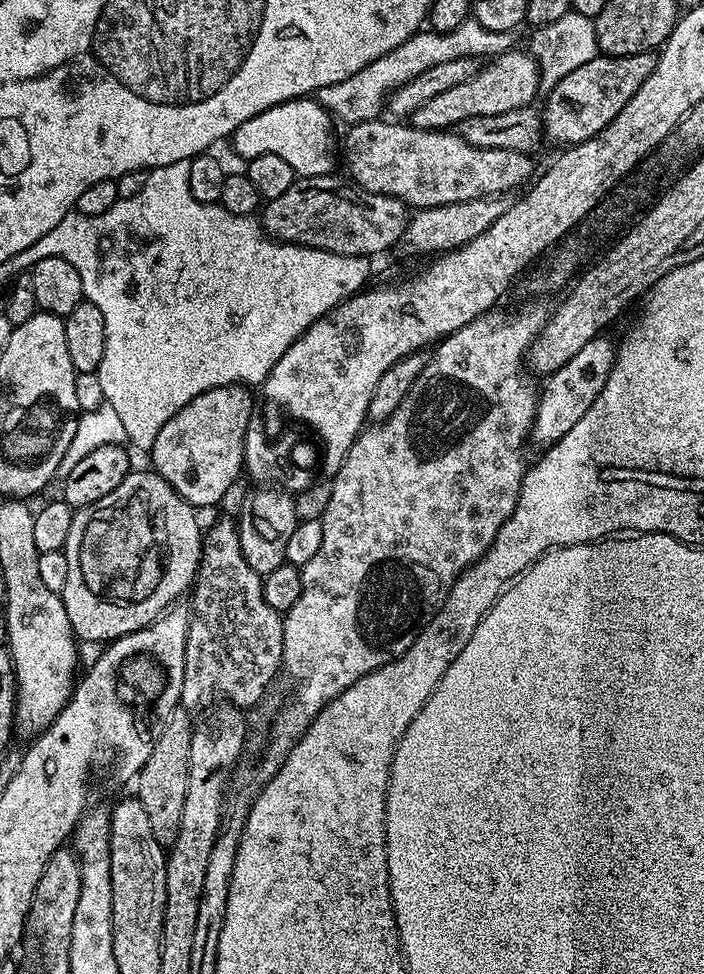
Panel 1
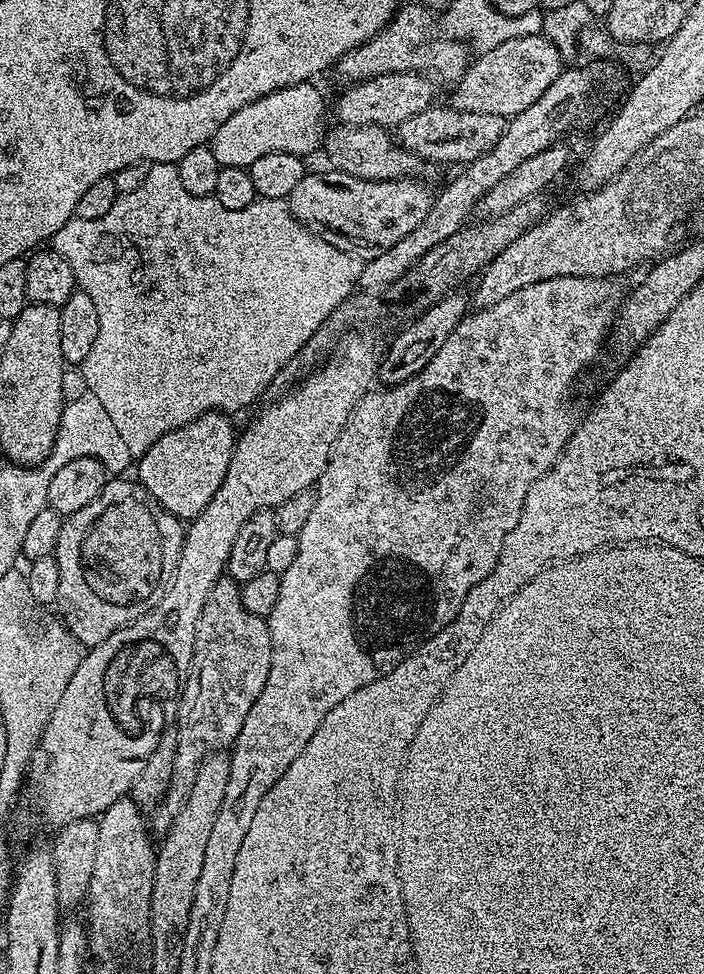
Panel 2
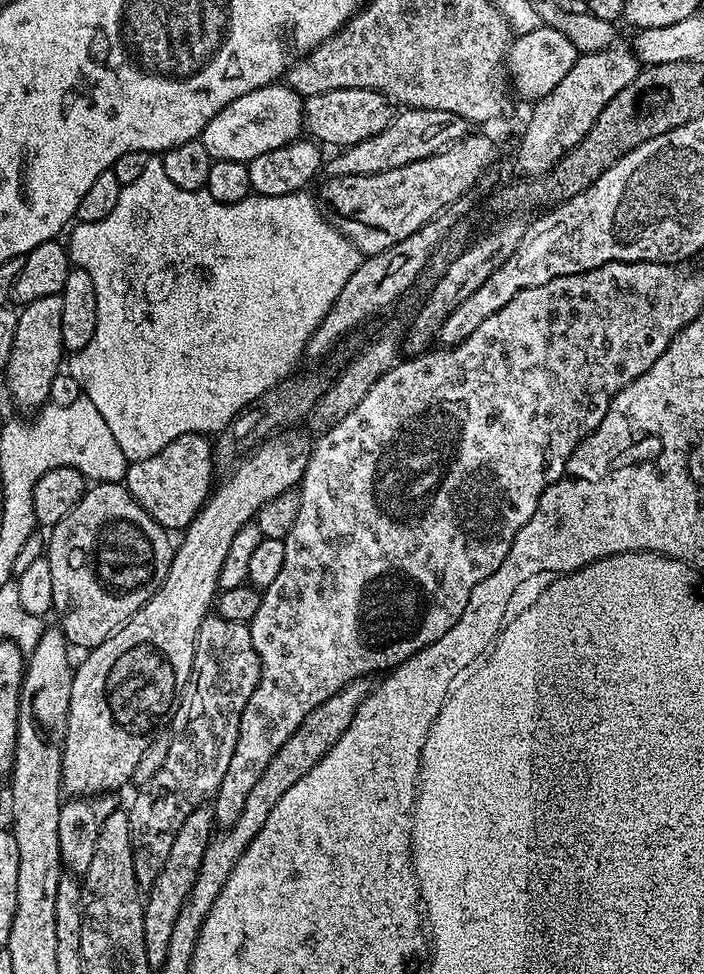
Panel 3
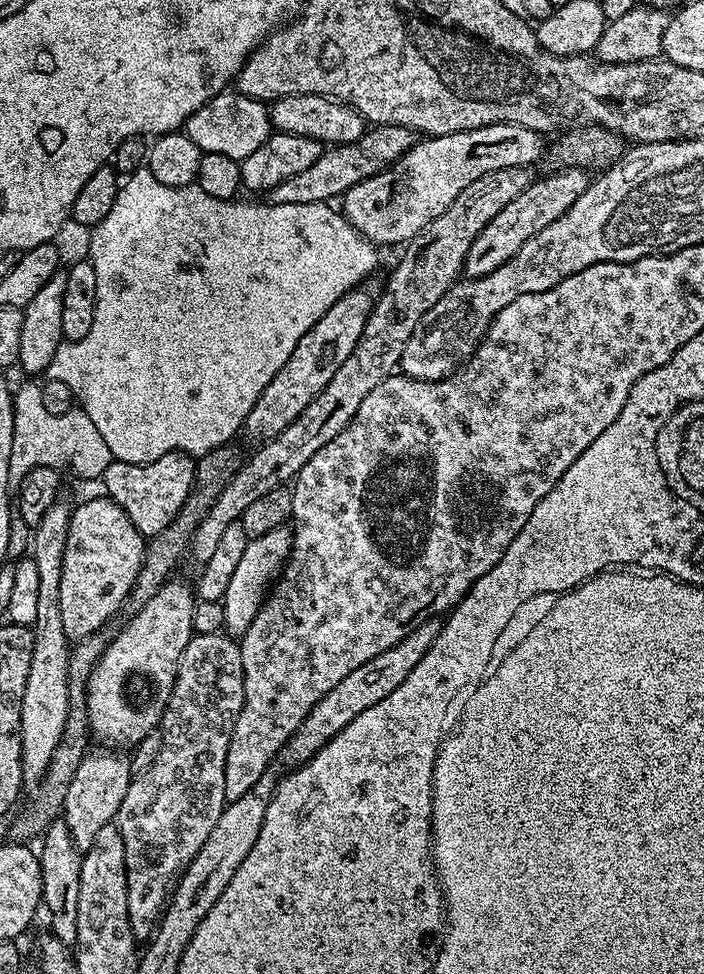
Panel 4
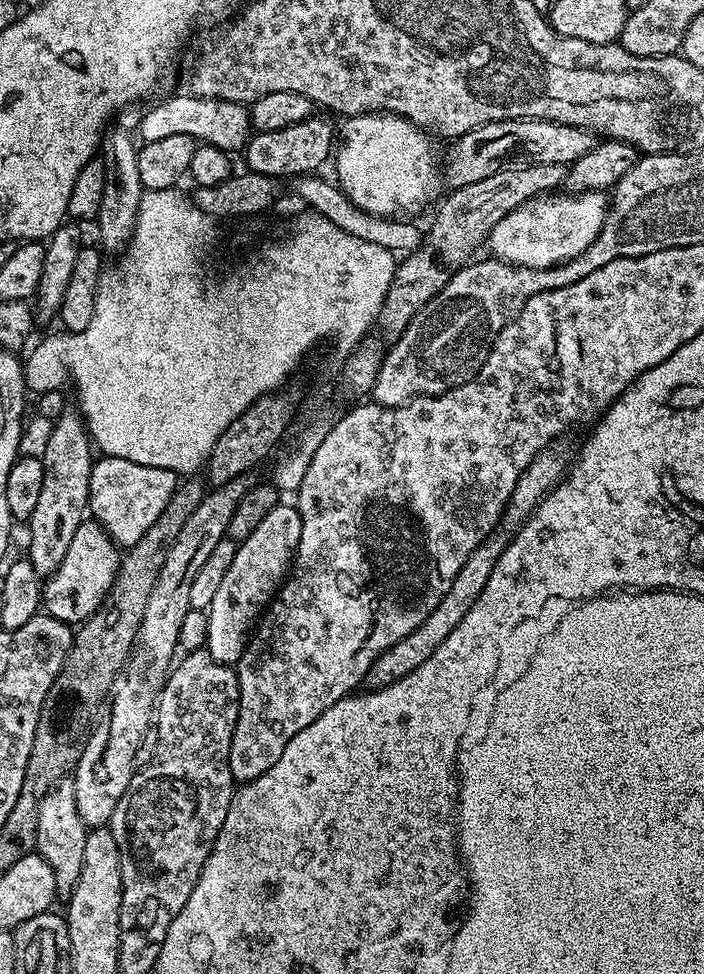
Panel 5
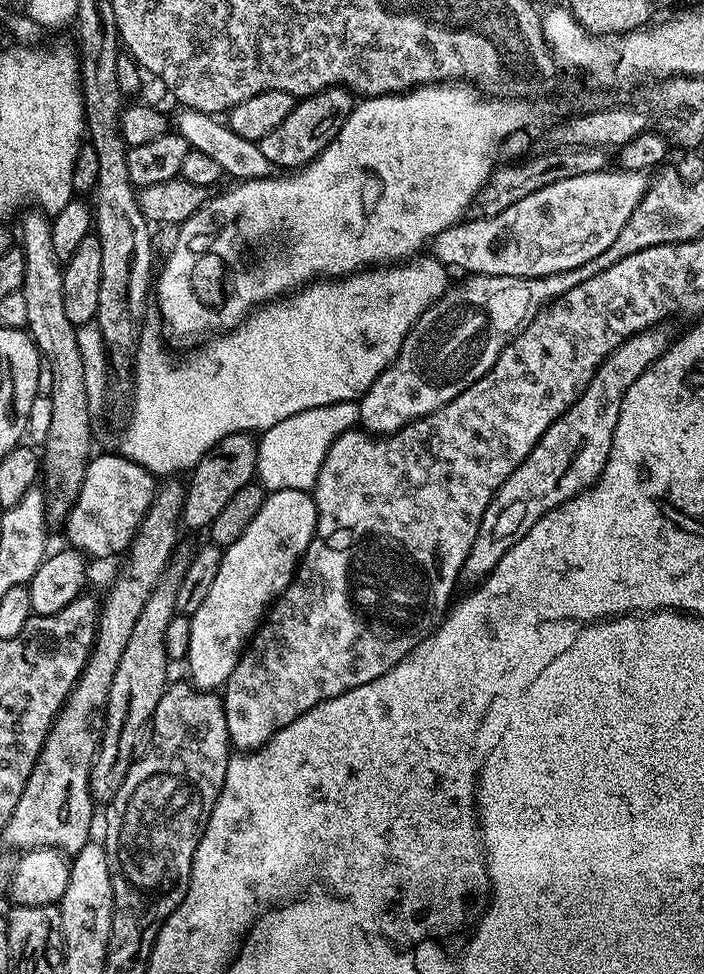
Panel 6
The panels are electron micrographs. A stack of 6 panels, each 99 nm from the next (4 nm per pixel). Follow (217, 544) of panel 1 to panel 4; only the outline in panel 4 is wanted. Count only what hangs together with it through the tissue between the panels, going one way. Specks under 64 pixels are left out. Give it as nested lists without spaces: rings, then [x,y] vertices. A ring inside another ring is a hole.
[[[223,631],[193,635],[180,659],[172,697],[164,712],[162,750],[158,750],[152,765],[133,779],[114,821],[126,850],[126,910],[137,941],[152,939],[177,880],[194,854],[202,850],[202,842],[206,842],[218,818],[222,818],[226,803],[226,750],[243,705],[244,671],[239,643]]]

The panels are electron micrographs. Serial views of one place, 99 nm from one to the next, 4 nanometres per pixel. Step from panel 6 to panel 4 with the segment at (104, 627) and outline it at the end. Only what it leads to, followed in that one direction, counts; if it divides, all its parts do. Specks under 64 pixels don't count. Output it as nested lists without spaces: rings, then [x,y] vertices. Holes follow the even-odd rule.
[[[63,819],[53,820],[52,825],[44,831],[38,844],[40,868],[44,872],[43,911],[48,911],[48,920],[52,923],[51,935],[67,946],[75,945],[78,934],[78,893],[82,883],[82,862],[84,857],[74,846],[74,838],[70,838],[70,830]]]

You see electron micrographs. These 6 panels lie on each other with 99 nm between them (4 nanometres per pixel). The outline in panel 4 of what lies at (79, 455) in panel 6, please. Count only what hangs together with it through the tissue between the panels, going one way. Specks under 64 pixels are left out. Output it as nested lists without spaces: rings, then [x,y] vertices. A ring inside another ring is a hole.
[[[63,502],[51,504],[42,516],[42,522],[34,525],[30,539],[30,558],[38,566],[38,618],[32,637],[30,674],[26,674],[26,694],[22,694],[22,718],[20,741],[22,742],[22,778],[25,785],[35,786],[42,782],[46,766],[55,747],[66,730],[70,706],[68,689],[68,653],[70,641],[62,630],[62,558],[66,554],[66,534],[70,530],[72,508]]]

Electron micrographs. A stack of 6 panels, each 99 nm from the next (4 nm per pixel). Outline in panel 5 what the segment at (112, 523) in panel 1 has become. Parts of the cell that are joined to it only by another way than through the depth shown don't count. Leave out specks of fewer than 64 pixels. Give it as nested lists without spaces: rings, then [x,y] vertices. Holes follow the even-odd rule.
[[[85,519],[74,533],[74,542],[70,542],[70,550],[66,550],[66,558],[62,558],[58,570],[43,581],[43,611],[73,626],[89,620],[104,601],[104,595],[112,591],[121,555],[121,549],[109,538],[108,531],[95,520]]]

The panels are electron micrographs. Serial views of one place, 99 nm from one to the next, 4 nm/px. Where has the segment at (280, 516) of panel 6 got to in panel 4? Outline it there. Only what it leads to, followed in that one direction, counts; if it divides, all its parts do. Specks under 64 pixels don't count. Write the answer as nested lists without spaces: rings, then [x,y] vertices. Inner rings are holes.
[[[287,527],[270,530],[261,537],[249,539],[246,550],[242,553],[242,559],[238,567],[230,577],[230,586],[226,586],[226,594],[223,598],[224,628],[233,637],[243,636],[245,630],[254,622],[254,614],[263,606],[265,598],[272,591],[279,575],[288,562],[288,556],[292,552],[292,533]]]

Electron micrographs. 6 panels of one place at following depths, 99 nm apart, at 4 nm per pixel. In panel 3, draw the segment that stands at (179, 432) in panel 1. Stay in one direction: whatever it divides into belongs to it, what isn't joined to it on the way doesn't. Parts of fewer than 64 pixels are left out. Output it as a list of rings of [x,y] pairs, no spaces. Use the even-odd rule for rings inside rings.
[[[203,432],[182,434],[174,438],[158,454],[145,460],[134,460],[128,465],[123,483],[128,493],[144,507],[146,514],[154,518],[166,530],[183,530],[200,512],[214,488],[212,463],[213,441]]]

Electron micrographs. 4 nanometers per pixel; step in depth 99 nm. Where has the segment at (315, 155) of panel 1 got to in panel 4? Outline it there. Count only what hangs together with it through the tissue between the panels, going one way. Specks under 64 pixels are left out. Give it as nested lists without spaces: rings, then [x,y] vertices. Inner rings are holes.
[[[225,90],[204,103],[184,124],[183,131],[190,138],[190,142],[200,148],[201,153],[226,154],[226,158],[242,161],[254,154],[254,150],[258,150],[258,146],[266,142],[274,129],[272,113],[265,101],[244,96],[238,90]]]

